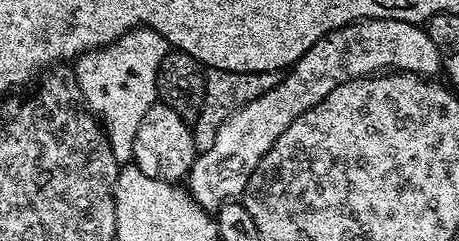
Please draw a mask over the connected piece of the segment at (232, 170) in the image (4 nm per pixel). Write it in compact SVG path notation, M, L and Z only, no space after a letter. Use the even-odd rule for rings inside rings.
M363 19L334 29L331 33L325 33L317 43L308 47L308 51L304 51L304 55L297 63L285 70L284 76L278 80L276 87L272 87L272 91L264 91L264 95L252 99L252 103L244 103L244 107L228 115L220 131L216 131L216 139L212 139L212 147L195 156L188 174L188 188L190 194L194 196L194 202L207 211L217 211L225 201L241 198L242 192L248 187L248 179L252 171L256 171L260 159L268 155L272 143L276 143L276 139L280 139L280 135L284 135L284 131L288 131L288 127L292 127L292 123L300 119L300 115L304 115L308 107L316 107L316 103L320 103L324 95L336 91L336 87L352 79L372 77L387 71L416 73L419 77L430 79L435 76L434 72L438 73L441 68L442 60L436 43L432 43L432 39L421 24L412 21Z

